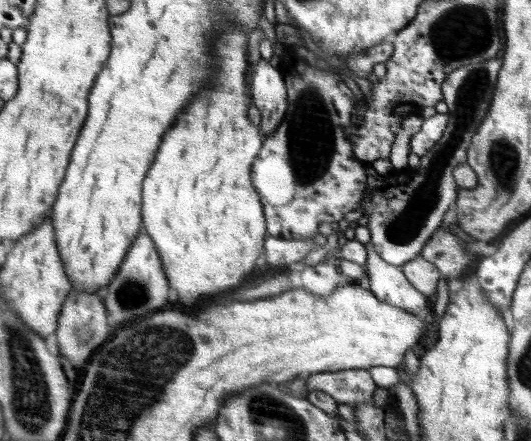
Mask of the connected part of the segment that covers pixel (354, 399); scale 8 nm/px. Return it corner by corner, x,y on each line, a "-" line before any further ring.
347,369
339,372
322,372
306,377
307,391
321,389
328,393
337,404
353,408
371,400
378,385
368,370

